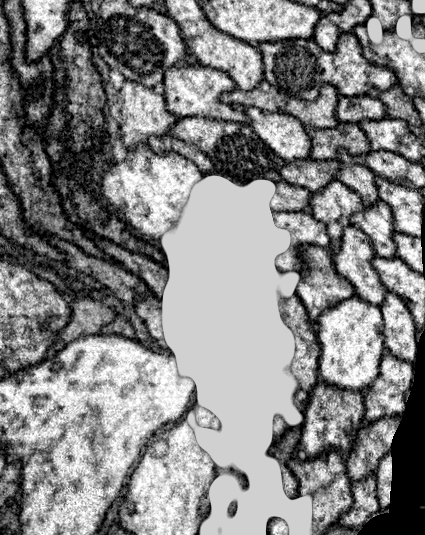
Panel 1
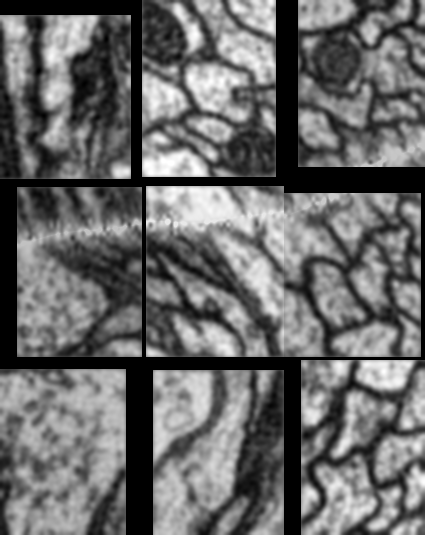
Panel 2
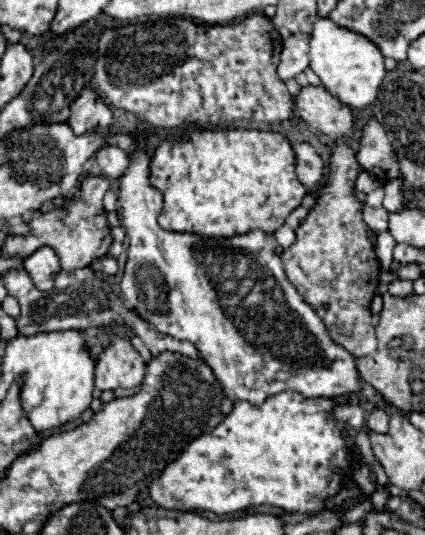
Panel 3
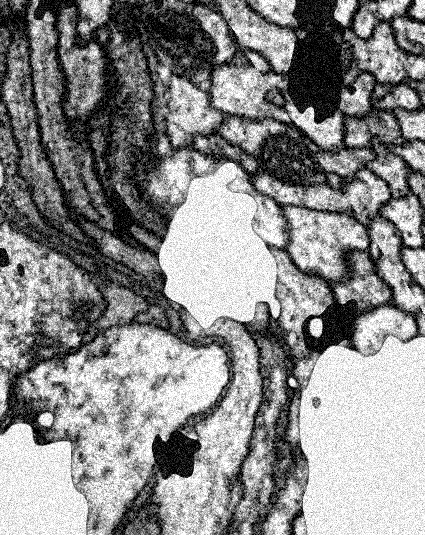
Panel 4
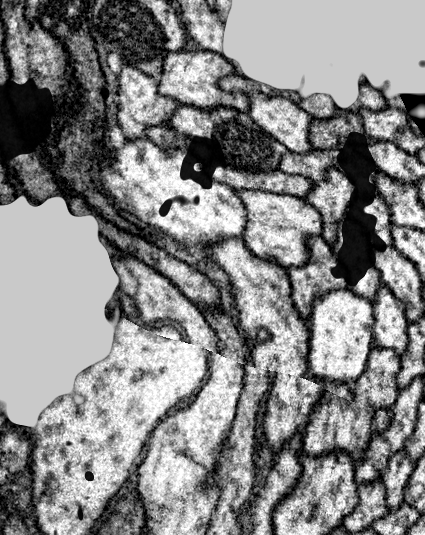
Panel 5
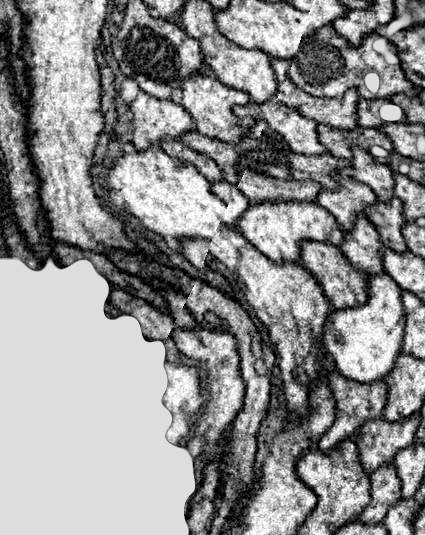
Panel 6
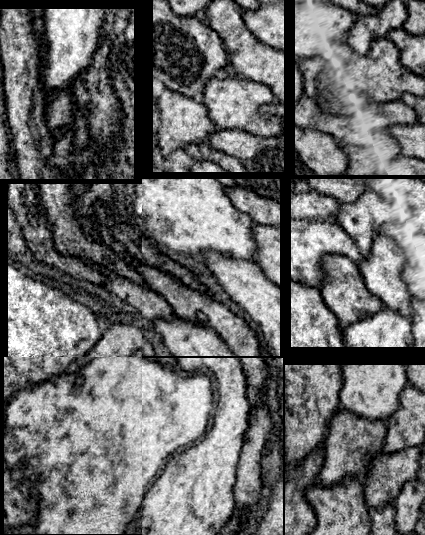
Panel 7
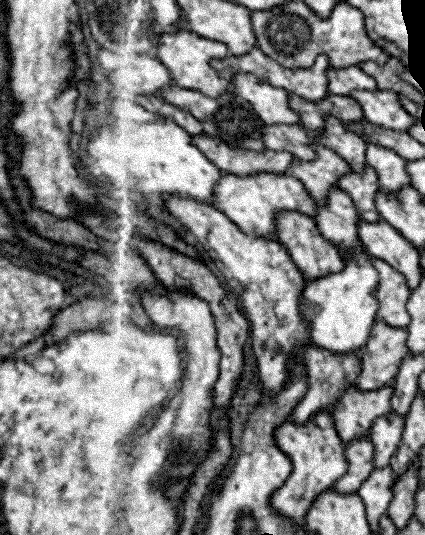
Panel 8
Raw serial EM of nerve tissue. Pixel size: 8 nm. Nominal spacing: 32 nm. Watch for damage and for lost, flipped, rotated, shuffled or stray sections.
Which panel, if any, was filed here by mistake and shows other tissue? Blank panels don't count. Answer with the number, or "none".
3

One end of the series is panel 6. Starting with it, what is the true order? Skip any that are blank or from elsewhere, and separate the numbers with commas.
6, 8, 2, 7, 1, 4, 5

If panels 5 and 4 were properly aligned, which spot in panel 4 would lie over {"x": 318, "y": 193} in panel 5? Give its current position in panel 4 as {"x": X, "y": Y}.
{"x": 354, "y": 194}

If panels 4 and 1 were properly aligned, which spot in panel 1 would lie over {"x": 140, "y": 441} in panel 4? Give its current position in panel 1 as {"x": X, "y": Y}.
{"x": 111, "y": 449}

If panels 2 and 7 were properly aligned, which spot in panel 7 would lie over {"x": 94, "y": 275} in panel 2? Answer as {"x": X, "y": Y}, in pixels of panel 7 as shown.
{"x": 83, "y": 303}

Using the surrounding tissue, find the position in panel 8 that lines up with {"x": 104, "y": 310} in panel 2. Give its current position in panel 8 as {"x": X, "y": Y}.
{"x": 58, "y": 303}

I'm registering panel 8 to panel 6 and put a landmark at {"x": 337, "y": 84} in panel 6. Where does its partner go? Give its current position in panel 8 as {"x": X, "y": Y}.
{"x": 305, "y": 52}

